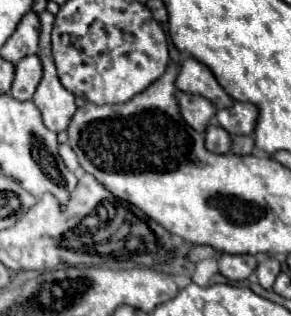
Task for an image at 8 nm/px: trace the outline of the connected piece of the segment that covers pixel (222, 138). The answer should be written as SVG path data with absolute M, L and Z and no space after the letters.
M208 125L204 139L206 139L208 151L216 151L216 153L228 153L230 151L230 135L218 125Z

